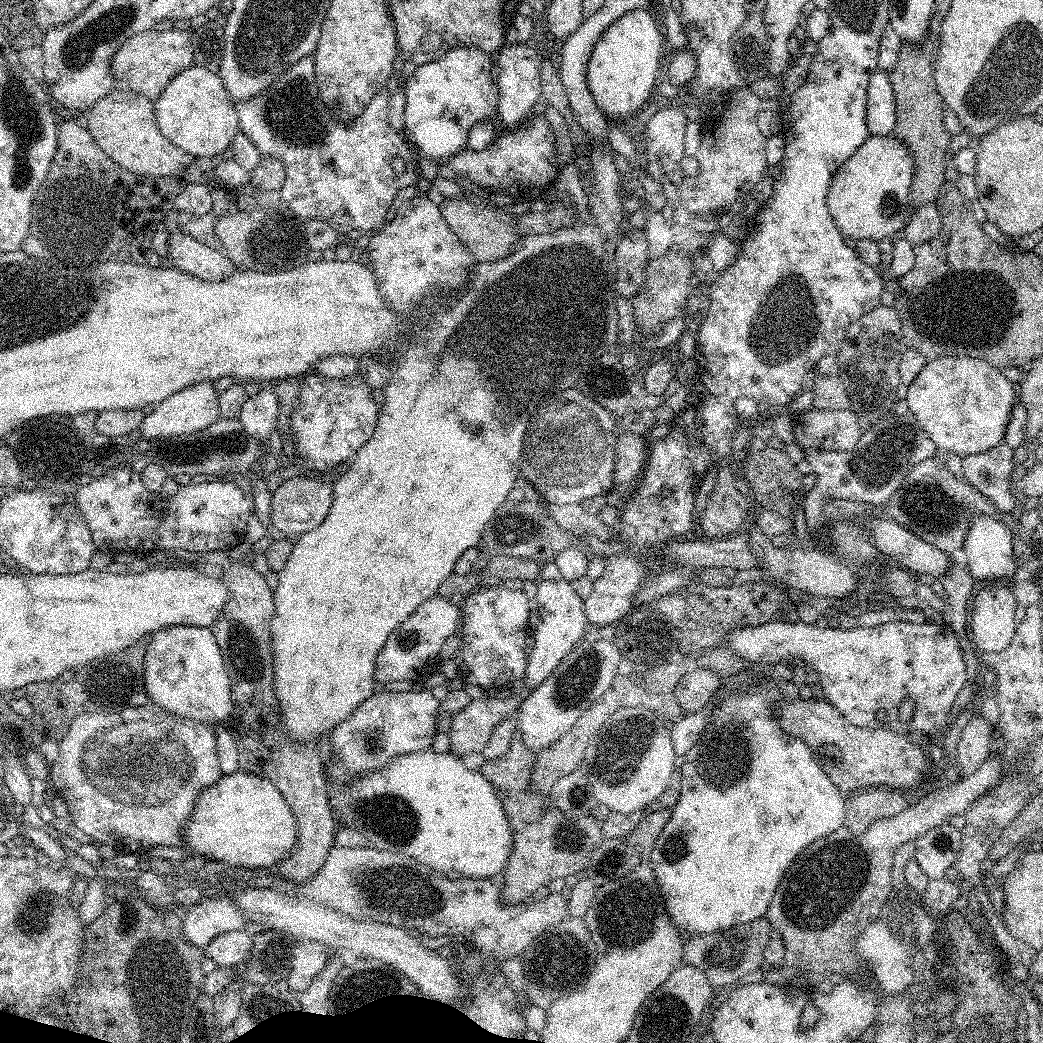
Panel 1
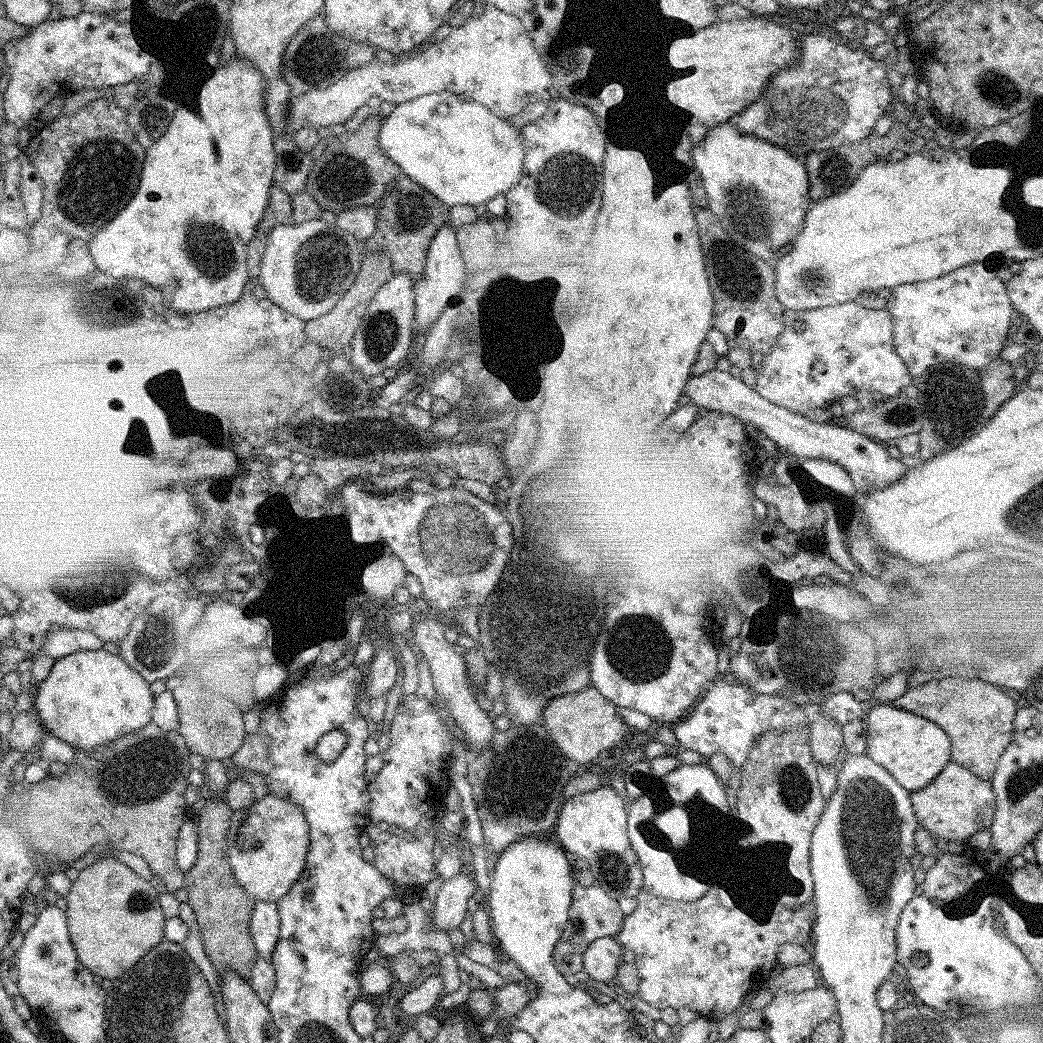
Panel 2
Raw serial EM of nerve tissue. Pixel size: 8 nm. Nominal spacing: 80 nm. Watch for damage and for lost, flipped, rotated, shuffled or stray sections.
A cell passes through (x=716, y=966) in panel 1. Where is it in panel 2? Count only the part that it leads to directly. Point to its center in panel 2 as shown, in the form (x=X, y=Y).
(x=151, y=118)

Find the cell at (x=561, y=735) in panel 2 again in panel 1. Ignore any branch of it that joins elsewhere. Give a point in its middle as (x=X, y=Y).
(x=491, y=232)

